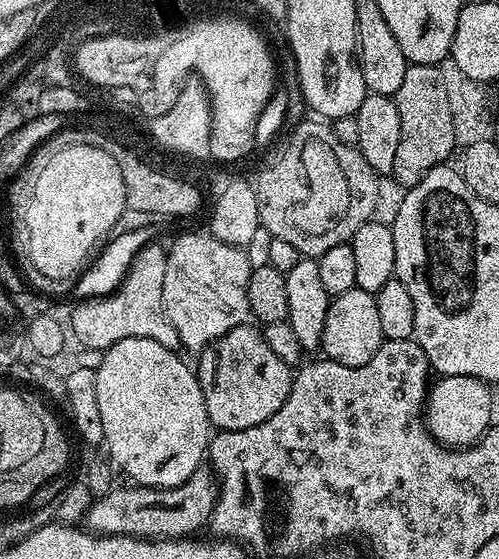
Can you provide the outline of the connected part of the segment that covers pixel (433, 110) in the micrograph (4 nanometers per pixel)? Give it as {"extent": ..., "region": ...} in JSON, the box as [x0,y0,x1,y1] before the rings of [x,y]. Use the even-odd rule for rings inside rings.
{"extent":[392,64,458,188],"region":[[[410,64],[404,74],[404,82],[400,82],[400,90],[393,97],[396,110],[400,110],[400,147],[396,149],[396,162],[392,178],[405,188],[416,186],[434,168],[441,168],[454,152],[454,144],[458,140],[454,129],[452,107],[448,104],[448,86],[445,85],[441,67],[432,64]]]}

